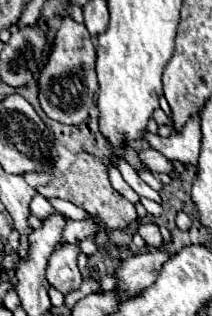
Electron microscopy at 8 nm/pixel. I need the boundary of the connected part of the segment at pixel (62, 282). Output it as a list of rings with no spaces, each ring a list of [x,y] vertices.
[[[78,242],[64,244],[64,248],[52,254],[52,260],[48,262],[48,272],[46,272],[50,286],[58,288],[64,294],[80,288],[82,274],[78,270],[78,254],[80,254]]]

